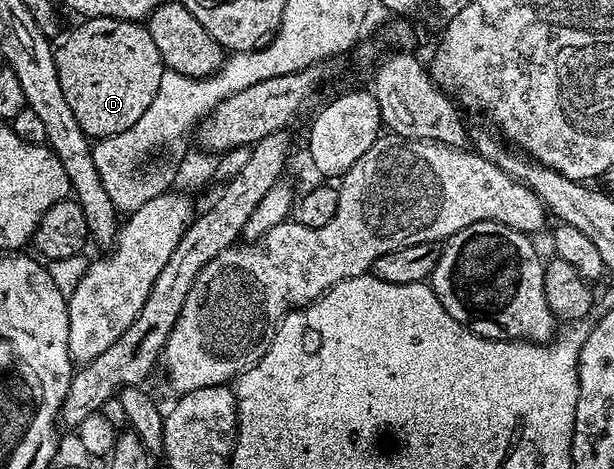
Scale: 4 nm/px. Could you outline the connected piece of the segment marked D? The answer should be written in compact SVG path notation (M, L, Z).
M87 17L55 49L55 68L67 105L89 139L120 134L150 106L166 71L158 46L140 22Z

